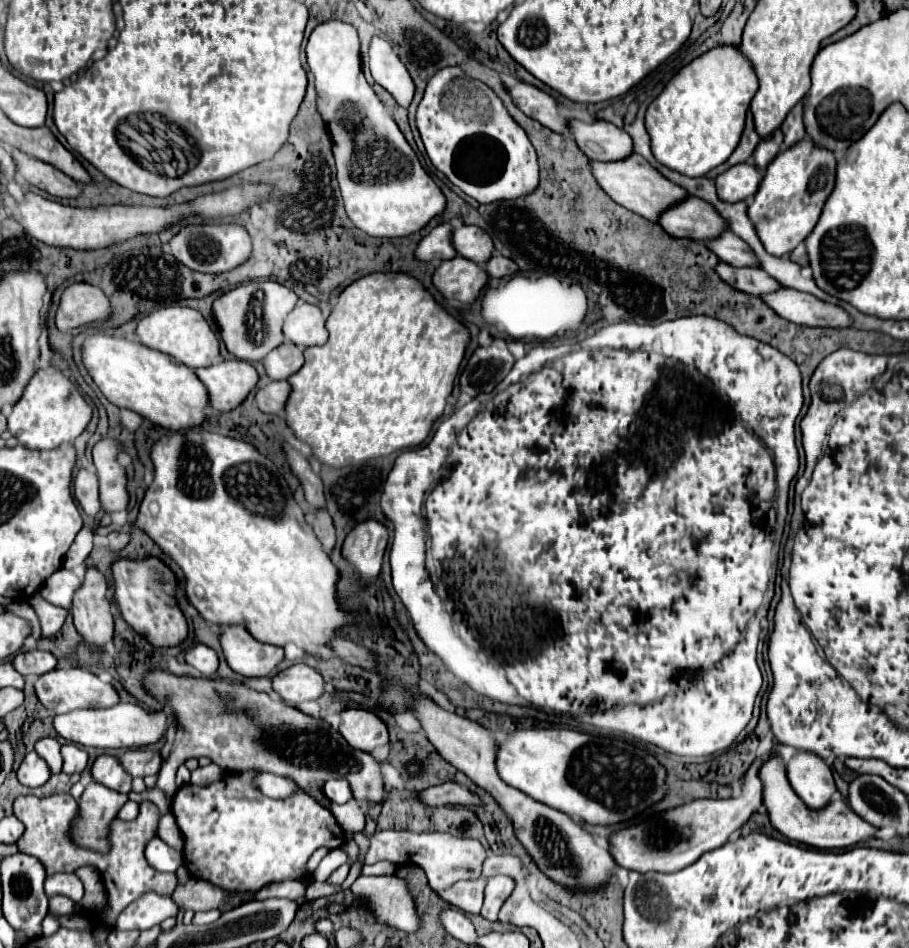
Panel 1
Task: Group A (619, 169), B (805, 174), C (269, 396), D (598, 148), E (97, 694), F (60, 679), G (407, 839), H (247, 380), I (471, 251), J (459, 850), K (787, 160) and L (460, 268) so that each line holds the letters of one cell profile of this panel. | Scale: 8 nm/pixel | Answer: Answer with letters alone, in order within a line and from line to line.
A
B K
C
D
E F
G J
H
I
L

